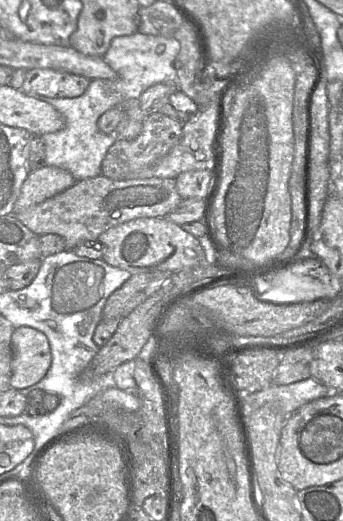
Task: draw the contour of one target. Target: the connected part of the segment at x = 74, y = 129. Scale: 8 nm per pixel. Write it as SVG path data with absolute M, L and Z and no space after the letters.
M136 32L128 36L118 36L112 39L110 46L102 59L113 69L117 77L109 79L90 80L85 92L75 98L50 98L38 94L27 94L41 101L47 102L59 111L65 118L65 127L57 132L41 135L44 144L48 166L55 166L69 171L76 181L99 176L101 165L109 148L115 143L115 134L105 134L97 126L99 117L109 109L118 106L122 101L128 99L138 99L143 91L159 83L171 83L177 87L177 73L174 68L174 59L180 51L180 43L174 37L163 37L147 35Z

